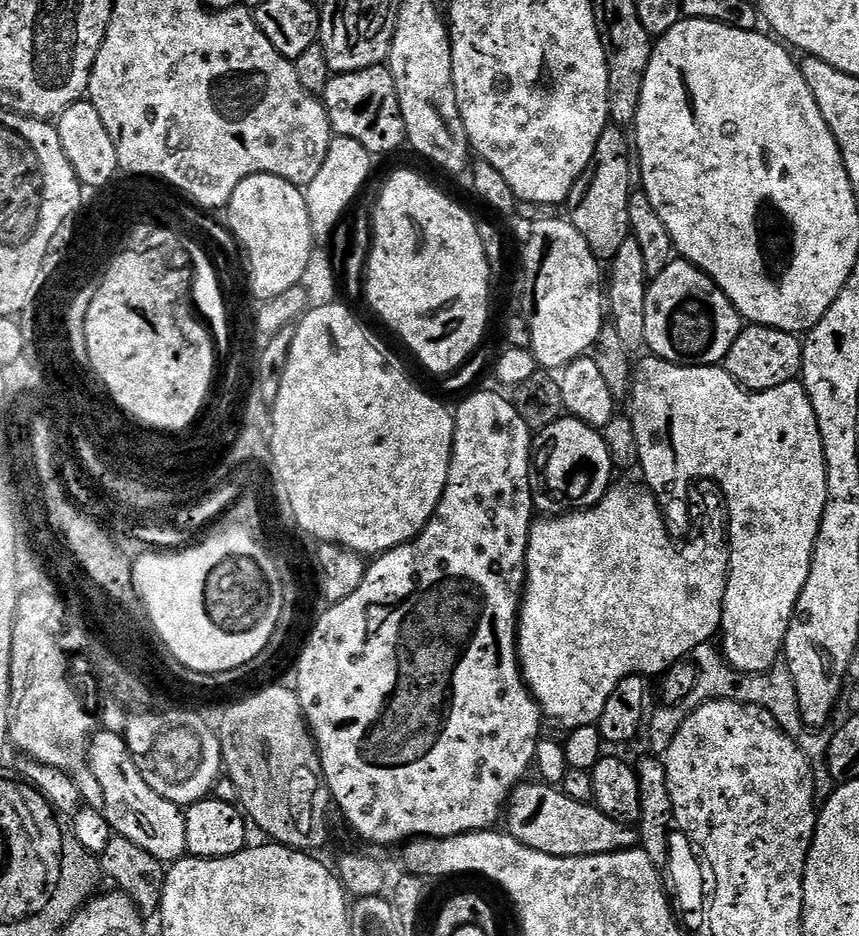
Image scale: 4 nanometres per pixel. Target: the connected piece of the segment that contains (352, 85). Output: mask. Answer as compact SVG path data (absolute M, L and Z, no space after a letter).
M384 64L363 68L357 72L333 74L322 93L324 109L328 112L330 126L337 136L354 138L373 157L405 147L406 137L402 122L402 106L394 86L394 74Z

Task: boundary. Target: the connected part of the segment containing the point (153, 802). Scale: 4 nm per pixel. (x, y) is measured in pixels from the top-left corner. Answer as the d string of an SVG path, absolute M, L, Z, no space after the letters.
M105 730L97 731L88 745L86 768L102 786L103 816L108 820L115 835L134 842L134 846L142 846L146 854L154 854L154 858L161 862L184 859L188 852L188 843L181 805L164 800L154 794L150 786L146 786L146 778L142 778L138 766L134 766L123 735Z

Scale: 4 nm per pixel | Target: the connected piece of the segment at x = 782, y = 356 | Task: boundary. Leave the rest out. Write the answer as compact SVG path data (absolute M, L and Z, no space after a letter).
M749 323L741 327L734 346L726 354L722 366L735 378L741 388L749 392L774 390L783 384L793 383L804 366L804 346L795 332L783 332L761 324Z

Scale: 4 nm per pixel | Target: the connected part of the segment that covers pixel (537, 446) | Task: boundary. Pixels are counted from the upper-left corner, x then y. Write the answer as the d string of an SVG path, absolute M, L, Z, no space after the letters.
M571 418L556 420L535 433L532 450L532 503L539 511L540 508L544 511L541 513L560 514L565 510L593 508L613 483L614 469L603 431L590 427L586 422Z

